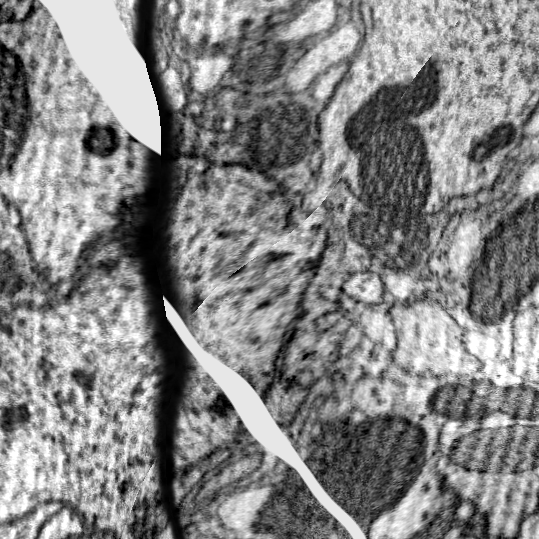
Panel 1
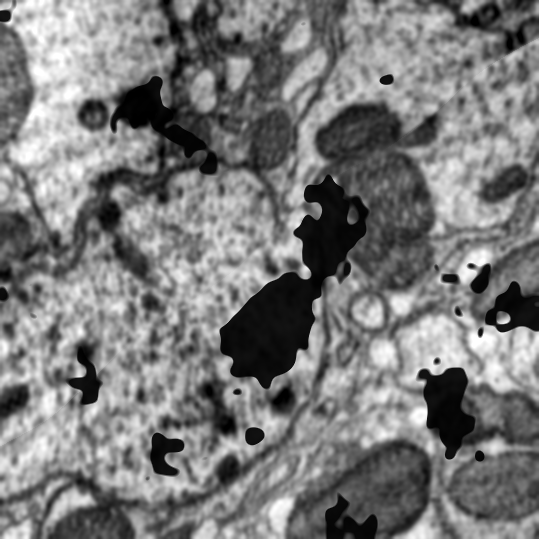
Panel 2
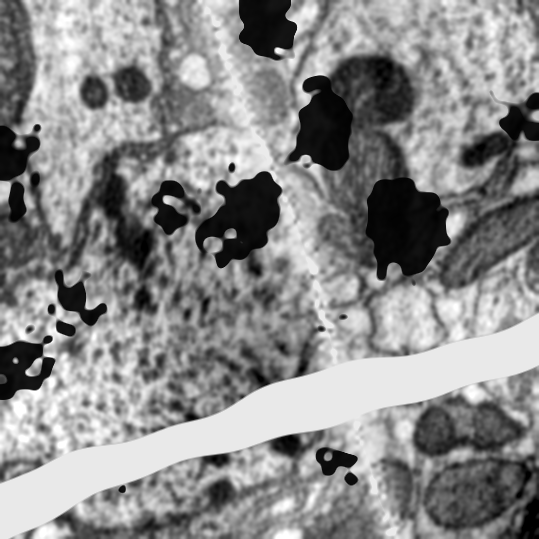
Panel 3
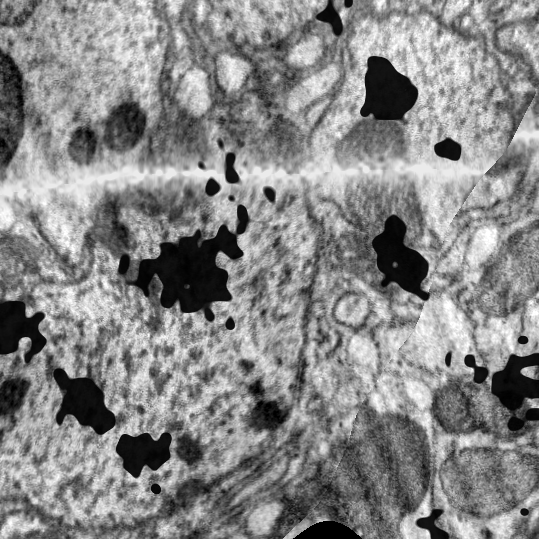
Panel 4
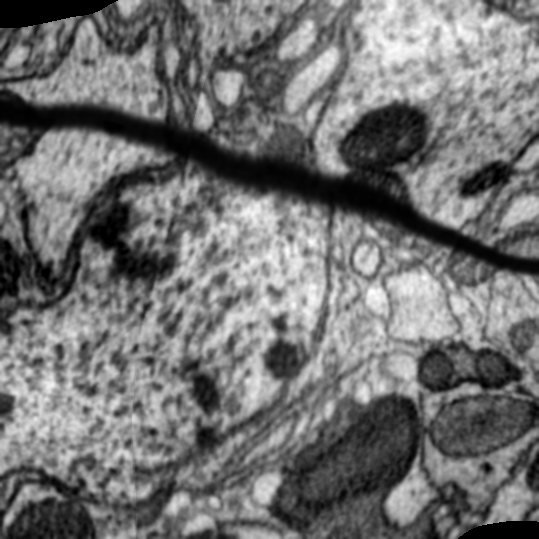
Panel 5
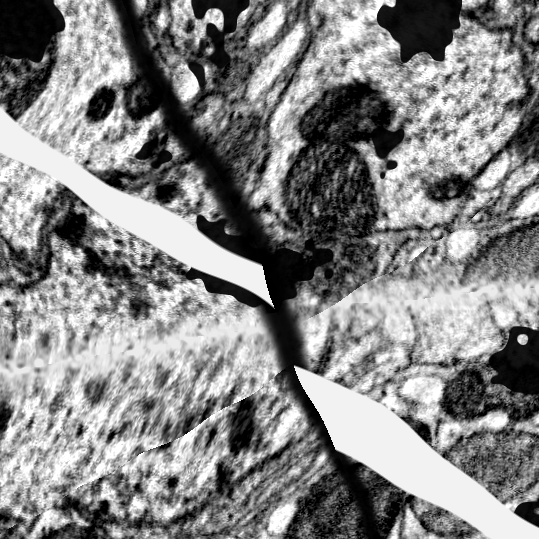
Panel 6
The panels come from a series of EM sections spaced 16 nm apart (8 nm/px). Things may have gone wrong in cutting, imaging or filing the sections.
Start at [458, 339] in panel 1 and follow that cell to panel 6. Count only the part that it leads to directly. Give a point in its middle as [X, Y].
[455, 323]

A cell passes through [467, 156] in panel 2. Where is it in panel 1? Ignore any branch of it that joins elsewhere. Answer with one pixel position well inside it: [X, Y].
[440, 96]

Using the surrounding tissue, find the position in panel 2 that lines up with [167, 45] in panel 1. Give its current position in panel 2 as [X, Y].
[205, 45]

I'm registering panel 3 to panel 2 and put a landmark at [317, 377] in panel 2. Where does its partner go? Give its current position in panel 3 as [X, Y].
[300, 368]

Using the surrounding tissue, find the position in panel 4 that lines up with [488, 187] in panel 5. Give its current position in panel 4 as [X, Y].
[513, 168]

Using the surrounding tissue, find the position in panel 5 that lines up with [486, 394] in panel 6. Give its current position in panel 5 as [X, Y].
[454, 371]

